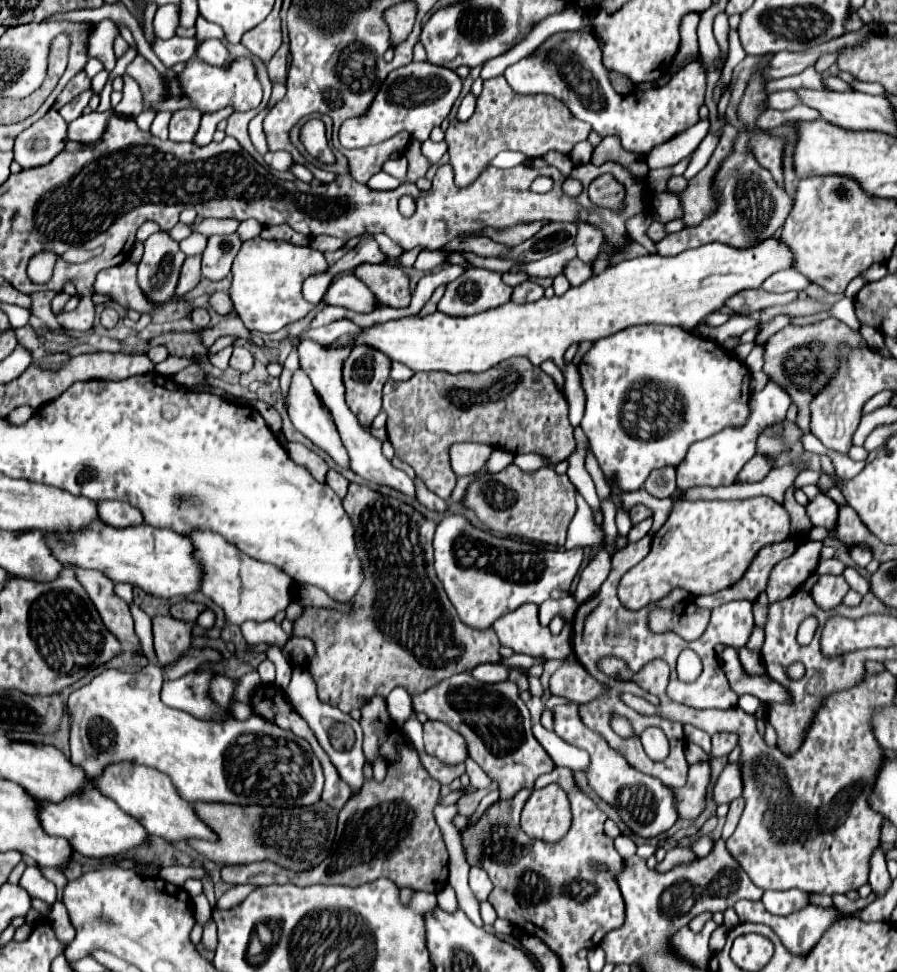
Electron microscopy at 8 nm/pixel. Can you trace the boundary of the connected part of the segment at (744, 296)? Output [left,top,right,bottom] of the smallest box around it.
[725,289,799,315]

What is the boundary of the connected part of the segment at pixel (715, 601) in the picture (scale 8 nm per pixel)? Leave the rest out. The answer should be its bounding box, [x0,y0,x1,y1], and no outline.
[693,539,799,609]

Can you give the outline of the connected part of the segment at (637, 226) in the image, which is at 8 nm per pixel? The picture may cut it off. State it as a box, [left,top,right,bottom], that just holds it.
[627,213,657,253]

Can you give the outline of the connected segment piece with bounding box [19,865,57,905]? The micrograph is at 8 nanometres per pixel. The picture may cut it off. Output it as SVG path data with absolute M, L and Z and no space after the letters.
M29 865L19 881L21 887L25 887L29 891L31 897L37 897L49 905L53 905L57 901L57 891L55 885L51 881L47 881L41 873L41 869L37 865Z

